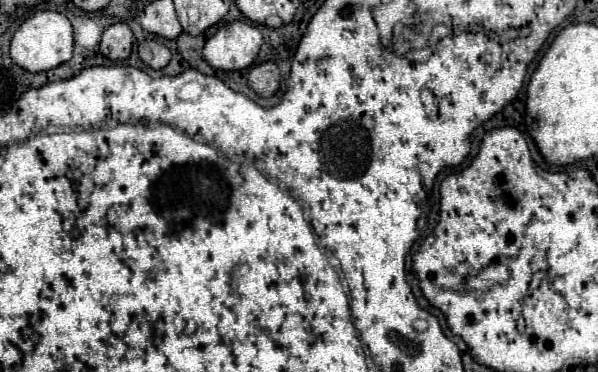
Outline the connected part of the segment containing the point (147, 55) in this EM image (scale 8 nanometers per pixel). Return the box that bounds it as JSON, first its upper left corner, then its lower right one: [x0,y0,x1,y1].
[138,40,172,70]

